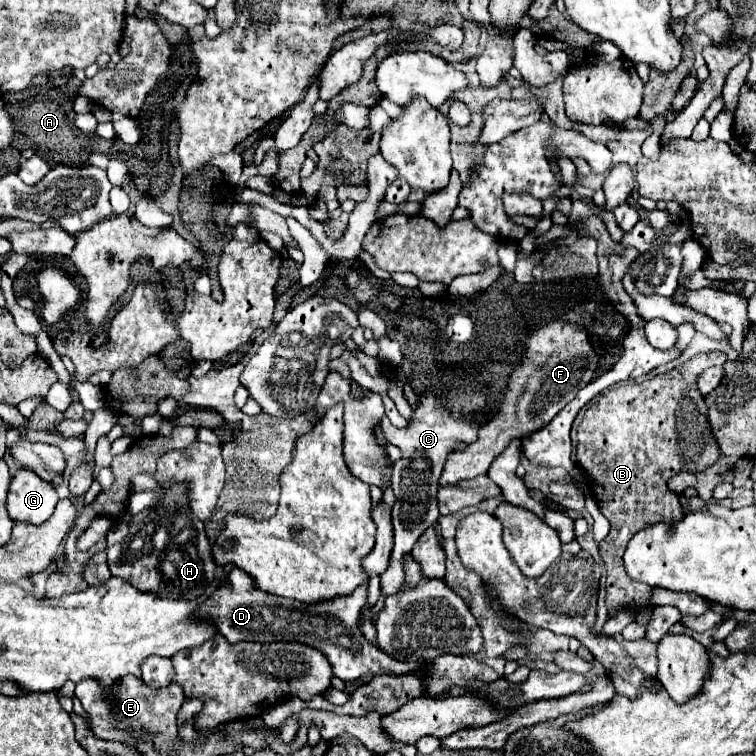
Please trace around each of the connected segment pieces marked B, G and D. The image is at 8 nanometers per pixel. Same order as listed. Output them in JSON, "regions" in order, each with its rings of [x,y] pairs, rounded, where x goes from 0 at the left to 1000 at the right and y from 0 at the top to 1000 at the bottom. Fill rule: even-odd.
{"regions":[[[[937,466],[923,468],[915,476],[905,479],[899,487],[892,487],[881,495],[870,495],[865,500],[849,503],[847,508],[817,508],[799,519],[791,532],[786,532],[767,561],[765,577],[765,611],[778,627],[778,646],[783,648],[786,661],[791,664],[794,677],[807,690],[807,706],[794,720],[794,735],[802,746],[804,767],[802,767],[802,802],[804,804],[828,804],[828,807],[847,807],[860,802],[860,783],[862,778],[833,767],[825,757],[823,730],[828,728],[831,714],[849,698],[862,696],[868,690],[894,690],[905,683],[899,672],[899,661],[892,651],[884,648],[881,635],[905,622],[934,622],[934,616],[944,614],[952,603],[947,582],[937,566],[934,553],[934,534],[931,526],[910,526],[910,519],[921,516],[921,497],[939,484],[952,484],[960,479],[958,466]]],[[[29,619],[19,627],[8,661],[16,688],[56,693],[71,677],[74,664],[77,653],[66,638],[56,635],[37,619]]],[[[310,751],[302,759],[304,775],[286,783],[270,802],[259,807],[265,815],[275,815],[286,823],[291,839],[302,849],[317,849],[317,847],[333,847],[333,849],[399,849],[418,860],[423,860],[442,892],[455,899],[466,902],[487,889],[492,892],[537,892],[563,878],[563,873],[545,873],[545,876],[529,876],[519,870],[516,865],[508,865],[497,852],[487,849],[481,839],[476,836],[474,817],[476,807],[484,799],[487,791],[487,772],[474,775],[466,786],[455,791],[439,791],[439,796],[415,796],[402,799],[384,791],[370,791],[347,780],[339,780],[339,772],[328,765],[328,759],[317,751]]]]}

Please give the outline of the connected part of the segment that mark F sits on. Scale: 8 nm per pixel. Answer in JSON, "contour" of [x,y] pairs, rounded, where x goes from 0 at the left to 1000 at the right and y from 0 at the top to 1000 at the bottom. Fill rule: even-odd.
{"contour":[[[728,426],[725,431],[717,431],[698,450],[696,476],[677,492],[669,526],[659,537],[659,548],[635,566],[630,585],[619,587],[614,598],[603,595],[593,603],[587,627],[582,632],[582,646],[603,643],[608,635],[643,627],[653,603],[659,603],[661,595],[667,595],[675,587],[675,582],[717,566],[751,532],[757,532],[765,516],[772,513],[786,500],[788,487],[791,471],[778,452],[775,437],[751,426]]]}

